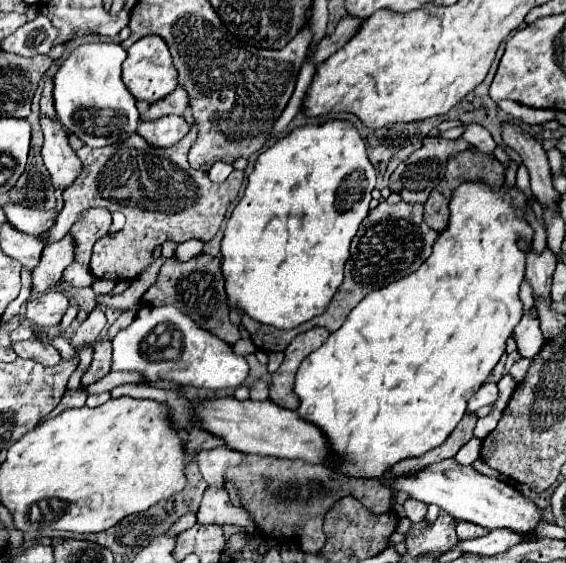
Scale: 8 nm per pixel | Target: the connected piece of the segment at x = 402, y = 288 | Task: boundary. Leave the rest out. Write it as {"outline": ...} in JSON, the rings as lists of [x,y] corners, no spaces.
{"outline":[[[464,182],[458,186],[458,190],[452,196],[450,202],[450,224],[448,228],[438,236],[434,250],[430,258],[410,274],[408,278],[402,278],[398,282],[388,284],[386,288],[380,288],[372,294],[368,294],[346,318],[346,322],[328,336],[328,340],[314,350],[302,364],[300,370],[296,372],[296,382],[294,382],[294,392],[300,398],[300,408],[298,414],[302,420],[308,420],[320,428],[320,432],[328,438],[328,446],[340,454],[340,458],[348,458],[348,466],[340,466],[342,476],[350,478],[382,478],[396,462],[404,458],[416,458],[420,454],[426,454],[428,450],[440,446],[450,432],[458,426],[462,416],[466,414],[466,404],[470,396],[484,384],[486,376],[492,372],[500,356],[504,354],[506,340],[510,338],[514,326],[522,318],[522,302],[518,298],[520,282],[524,278],[524,264],[526,264],[526,254],[518,248],[518,236],[524,236],[532,240],[532,228],[528,226],[524,218],[524,206],[526,198],[518,188],[512,190],[496,190],[492,192],[488,186],[482,186],[480,182]]]}

